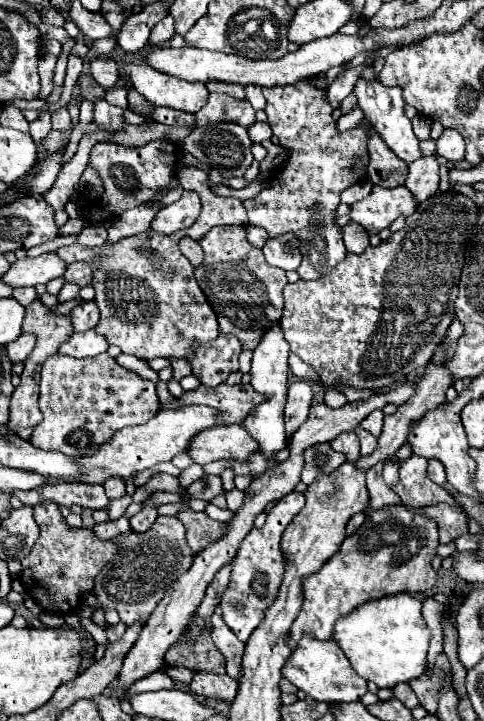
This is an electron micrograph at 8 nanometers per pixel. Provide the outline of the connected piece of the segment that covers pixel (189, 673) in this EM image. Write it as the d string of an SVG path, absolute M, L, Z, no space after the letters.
M168 666L165 671L173 680L185 683L187 685L191 683L194 675L192 670L181 667Z

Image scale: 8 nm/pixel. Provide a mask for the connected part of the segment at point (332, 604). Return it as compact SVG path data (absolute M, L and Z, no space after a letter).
M403 504L373 510L363 526L345 538L341 550L321 566L319 574L311 574L303 580L303 608L293 622L289 648L293 650L305 632L317 640L331 640L337 618L371 598L431 590L437 582L437 572L431 568L437 546L437 522L429 516L411 512Z

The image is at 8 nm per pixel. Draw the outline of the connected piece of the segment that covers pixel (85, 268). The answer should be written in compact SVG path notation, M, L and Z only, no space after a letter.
M83 262L69 264L67 272L65 272L65 280L67 282L75 282L79 286L87 286L91 282L91 266L83 264Z

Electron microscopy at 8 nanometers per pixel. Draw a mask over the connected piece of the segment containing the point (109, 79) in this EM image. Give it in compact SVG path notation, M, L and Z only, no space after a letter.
M103 56L91 60L89 72L91 72L91 76L95 78L95 82L97 82L99 86L107 88L107 90L113 88L115 80L120 76L118 65L115 64L111 58L103 58Z

